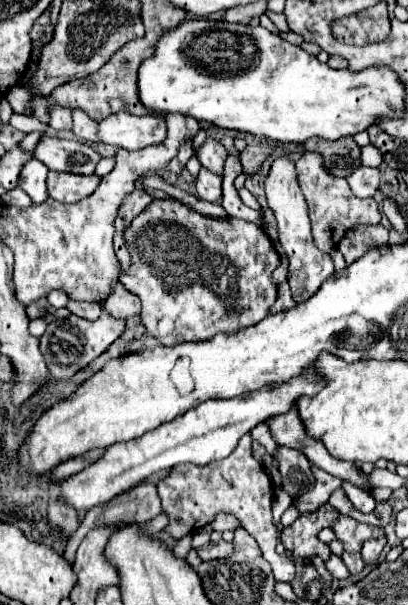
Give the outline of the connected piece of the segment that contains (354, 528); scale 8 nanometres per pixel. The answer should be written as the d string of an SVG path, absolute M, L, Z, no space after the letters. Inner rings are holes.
M344 515L338 517L338 521L332 525L332 529L336 531L338 539L344 543L342 561L346 563L346 567L350 569L352 575L360 573L364 567L364 561L360 557L360 547L364 543L364 539L384 537L384 529L378 529L376 525L358 523L352 517L344 517Z

